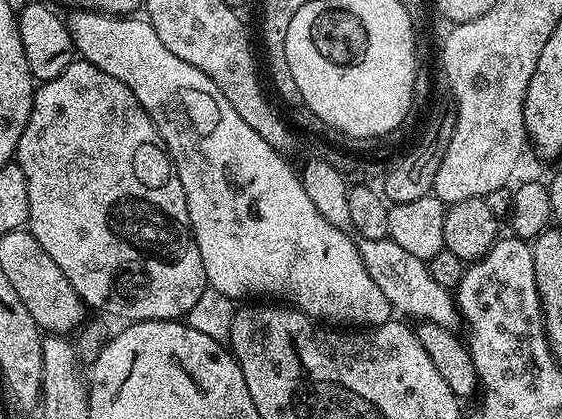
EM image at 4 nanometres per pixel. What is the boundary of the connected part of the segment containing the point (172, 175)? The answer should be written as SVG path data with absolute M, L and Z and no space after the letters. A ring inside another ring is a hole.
M75 60L68 64L68 68L64 68L64 72L60 72L60 76L56 76L52 80L41 83L34 92L32 112L28 116L28 124L24 124L24 136L20 136L16 161L19 168L24 172L24 180L28 180L28 204L30 205L30 220L28 223L29 232L32 236L36 236L40 248L44 248L44 252L48 252L48 256L52 256L52 260L56 260L56 264L60 267L60 272L64 272L68 284L72 284L72 288L76 288L76 292L82 298L83 303L85 303L91 311L101 312L103 314L114 314L116 317L125 320L127 323L172 322L187 317L190 309L192 309L193 305L196 304L197 300L200 299L201 294L204 293L208 287L206 284L204 264L200 260L200 248L196 248L194 233L190 231L190 217L186 211L184 188L180 184L178 174L174 170L174 163L170 161L170 156L166 153L166 148L159 139L158 129L154 127L154 121L148 116L148 112L144 112L144 108L136 100L136 96L132 96L132 92L129 88L124 84L120 84L120 80L116 80L116 76L108 76L108 72L100 72L100 68L96 68L90 62Z

